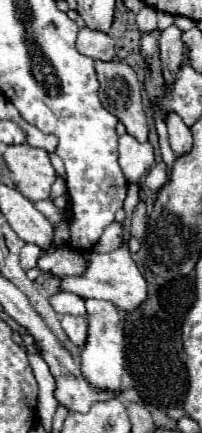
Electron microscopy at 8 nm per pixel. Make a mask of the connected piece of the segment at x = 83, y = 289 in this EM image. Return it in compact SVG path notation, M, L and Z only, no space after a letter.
M125 240L117 250L109 252L109 254L91 252L91 264L85 270L85 274L81 274L81 276L57 276L57 278L59 278L59 286L63 292L71 292L71 294L77 294L81 298L111 300L119 310L125 310L125 312L135 310L147 298L145 278L143 278L141 270L137 268L137 264L133 262Z

